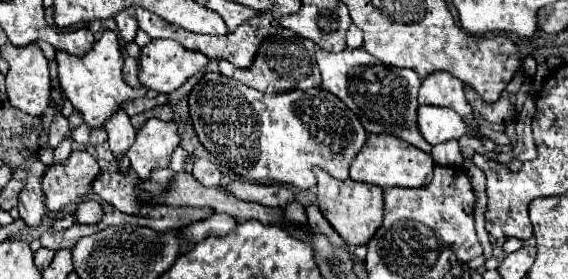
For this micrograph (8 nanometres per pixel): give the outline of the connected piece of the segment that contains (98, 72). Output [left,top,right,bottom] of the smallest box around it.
[55,30,148,128]

